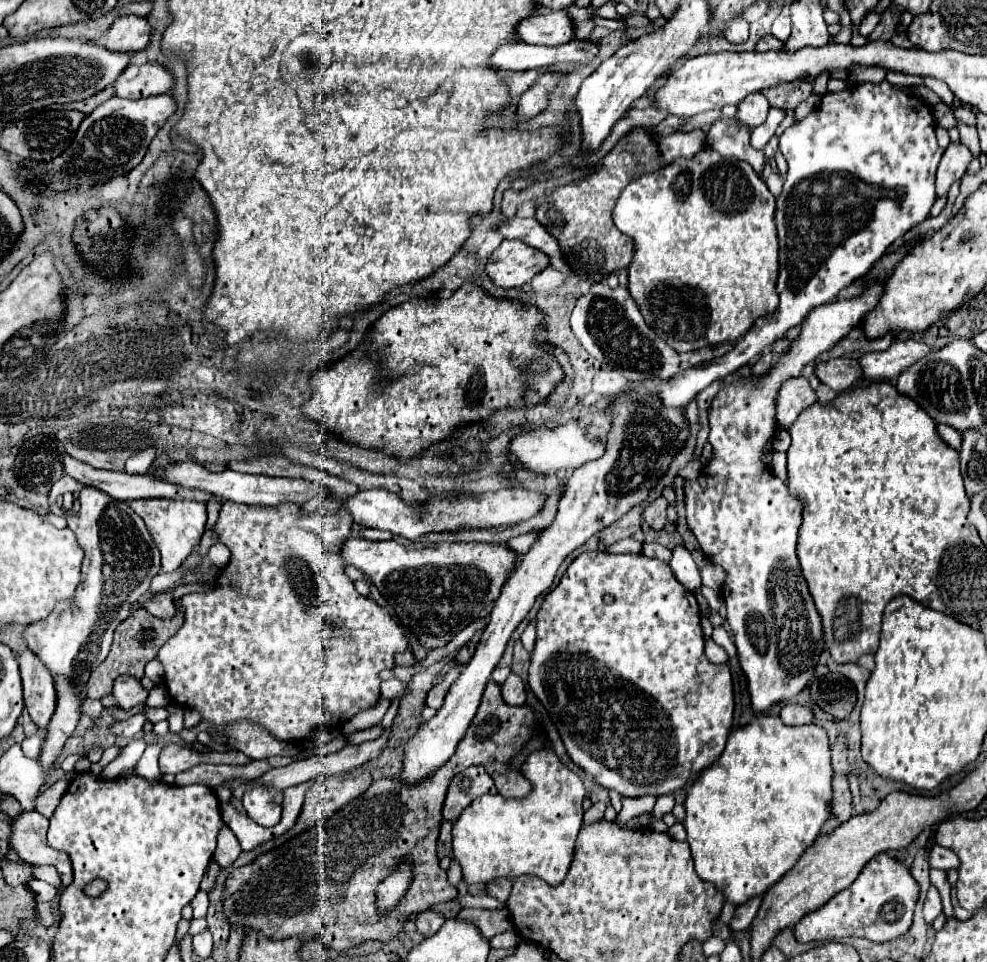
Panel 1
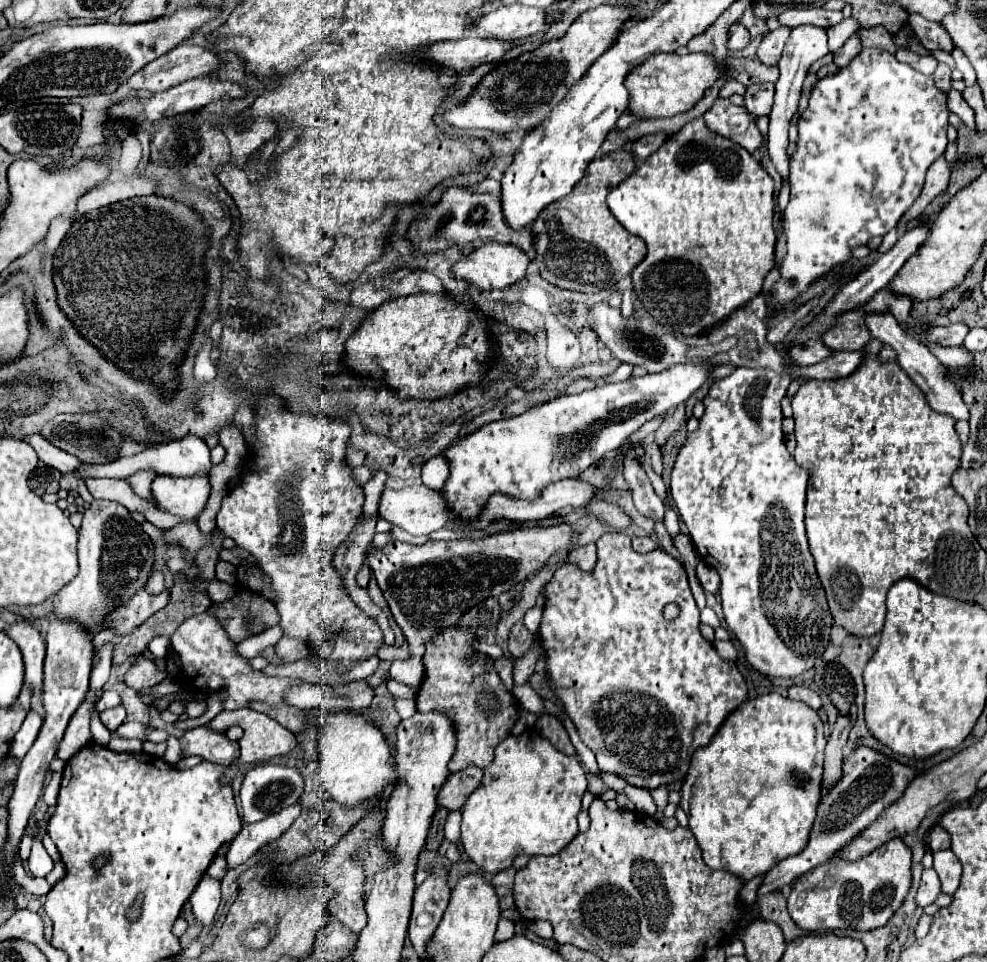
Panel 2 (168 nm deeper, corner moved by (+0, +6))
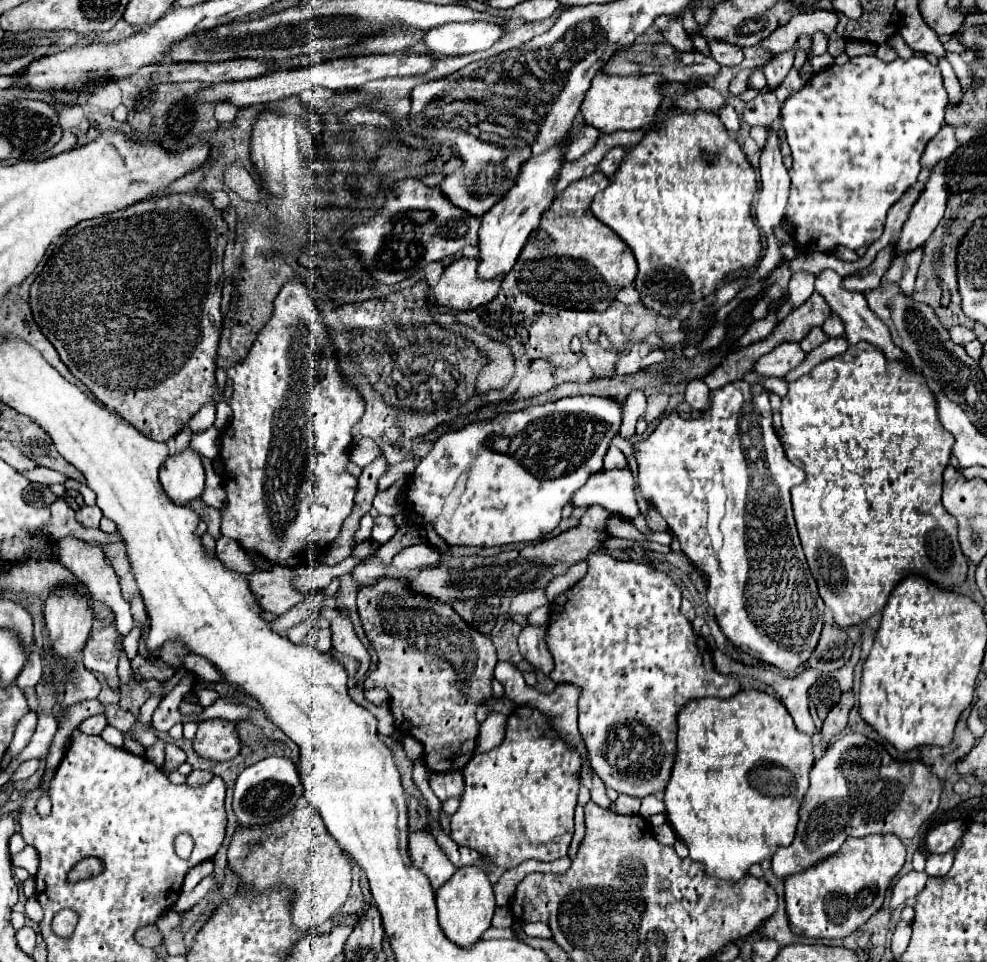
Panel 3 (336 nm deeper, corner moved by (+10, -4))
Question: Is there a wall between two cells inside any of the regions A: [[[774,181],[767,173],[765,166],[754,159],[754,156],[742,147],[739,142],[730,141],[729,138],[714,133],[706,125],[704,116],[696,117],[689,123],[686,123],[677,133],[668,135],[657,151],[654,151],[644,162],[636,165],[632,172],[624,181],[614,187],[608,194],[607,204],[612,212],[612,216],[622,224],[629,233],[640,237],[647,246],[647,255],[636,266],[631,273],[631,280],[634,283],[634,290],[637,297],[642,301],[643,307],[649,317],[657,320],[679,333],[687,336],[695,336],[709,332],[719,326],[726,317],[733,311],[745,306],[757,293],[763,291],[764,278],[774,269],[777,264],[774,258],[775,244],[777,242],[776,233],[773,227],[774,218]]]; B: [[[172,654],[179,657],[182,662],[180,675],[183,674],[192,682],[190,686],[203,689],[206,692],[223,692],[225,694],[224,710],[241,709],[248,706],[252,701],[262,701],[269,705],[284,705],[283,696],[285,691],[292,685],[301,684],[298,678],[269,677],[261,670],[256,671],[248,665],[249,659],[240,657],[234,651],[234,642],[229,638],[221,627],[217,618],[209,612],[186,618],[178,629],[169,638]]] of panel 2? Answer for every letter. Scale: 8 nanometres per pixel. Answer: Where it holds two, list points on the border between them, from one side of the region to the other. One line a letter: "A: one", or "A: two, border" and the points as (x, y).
A: one
B: one

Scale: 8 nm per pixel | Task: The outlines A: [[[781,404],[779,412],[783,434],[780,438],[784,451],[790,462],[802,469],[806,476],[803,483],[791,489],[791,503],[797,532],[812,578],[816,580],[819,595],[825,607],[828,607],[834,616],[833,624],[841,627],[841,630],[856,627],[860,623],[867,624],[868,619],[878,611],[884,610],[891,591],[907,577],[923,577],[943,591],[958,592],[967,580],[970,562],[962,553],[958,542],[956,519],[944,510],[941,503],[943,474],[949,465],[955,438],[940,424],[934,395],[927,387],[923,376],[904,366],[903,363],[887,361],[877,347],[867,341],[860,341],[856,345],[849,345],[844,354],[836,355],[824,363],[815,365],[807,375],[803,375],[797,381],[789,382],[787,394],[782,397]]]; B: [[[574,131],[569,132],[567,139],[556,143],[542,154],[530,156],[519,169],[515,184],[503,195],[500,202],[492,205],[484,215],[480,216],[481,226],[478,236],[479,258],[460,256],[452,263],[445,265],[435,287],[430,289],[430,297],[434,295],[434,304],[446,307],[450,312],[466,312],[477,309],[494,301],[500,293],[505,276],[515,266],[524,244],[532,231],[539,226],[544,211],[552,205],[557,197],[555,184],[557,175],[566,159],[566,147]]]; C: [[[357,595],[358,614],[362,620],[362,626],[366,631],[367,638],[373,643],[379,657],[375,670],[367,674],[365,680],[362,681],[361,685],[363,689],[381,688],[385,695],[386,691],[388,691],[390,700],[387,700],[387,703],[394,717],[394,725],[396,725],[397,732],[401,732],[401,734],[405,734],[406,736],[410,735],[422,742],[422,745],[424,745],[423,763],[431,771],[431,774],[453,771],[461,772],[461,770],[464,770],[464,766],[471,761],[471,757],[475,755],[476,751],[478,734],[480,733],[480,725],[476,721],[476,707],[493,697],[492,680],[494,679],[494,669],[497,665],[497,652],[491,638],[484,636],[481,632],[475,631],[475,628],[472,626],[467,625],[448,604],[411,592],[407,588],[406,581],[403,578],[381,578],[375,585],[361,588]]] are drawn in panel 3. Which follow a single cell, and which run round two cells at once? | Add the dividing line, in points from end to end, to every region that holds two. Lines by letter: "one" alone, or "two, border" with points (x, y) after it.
A: one
B: two, border (478, 259), (476, 272), (482, 278), (501, 277)
C: one

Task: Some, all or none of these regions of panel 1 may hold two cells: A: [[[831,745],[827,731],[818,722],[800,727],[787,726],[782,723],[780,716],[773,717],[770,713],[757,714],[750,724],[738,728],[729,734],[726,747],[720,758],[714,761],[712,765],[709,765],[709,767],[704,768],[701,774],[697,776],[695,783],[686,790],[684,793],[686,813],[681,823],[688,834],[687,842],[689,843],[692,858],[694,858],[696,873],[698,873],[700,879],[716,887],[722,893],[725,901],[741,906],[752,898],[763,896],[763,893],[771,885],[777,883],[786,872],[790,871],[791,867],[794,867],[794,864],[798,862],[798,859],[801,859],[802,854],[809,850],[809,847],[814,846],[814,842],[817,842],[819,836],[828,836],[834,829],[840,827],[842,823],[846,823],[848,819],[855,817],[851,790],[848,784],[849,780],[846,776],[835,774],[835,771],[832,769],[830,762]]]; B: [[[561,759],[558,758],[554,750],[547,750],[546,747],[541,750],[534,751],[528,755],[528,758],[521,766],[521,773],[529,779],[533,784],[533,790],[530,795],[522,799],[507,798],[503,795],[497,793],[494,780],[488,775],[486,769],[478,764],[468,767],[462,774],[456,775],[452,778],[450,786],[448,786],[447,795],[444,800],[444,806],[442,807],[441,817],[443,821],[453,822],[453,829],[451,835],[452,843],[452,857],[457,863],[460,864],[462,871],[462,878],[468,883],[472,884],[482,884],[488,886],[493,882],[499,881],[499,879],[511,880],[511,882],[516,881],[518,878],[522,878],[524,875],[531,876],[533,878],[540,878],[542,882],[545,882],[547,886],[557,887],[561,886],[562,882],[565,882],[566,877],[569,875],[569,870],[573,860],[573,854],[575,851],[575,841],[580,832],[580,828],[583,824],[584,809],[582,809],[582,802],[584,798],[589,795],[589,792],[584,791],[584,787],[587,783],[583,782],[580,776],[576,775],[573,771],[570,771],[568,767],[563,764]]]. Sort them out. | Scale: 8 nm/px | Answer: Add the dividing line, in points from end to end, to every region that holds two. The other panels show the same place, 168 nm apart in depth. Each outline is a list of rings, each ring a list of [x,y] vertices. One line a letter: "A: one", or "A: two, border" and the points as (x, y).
A: two, border (835, 774), (832, 777), (831, 816), (820, 828), (820, 835)
B: two, border (496, 793), (478, 796), (453, 822)

